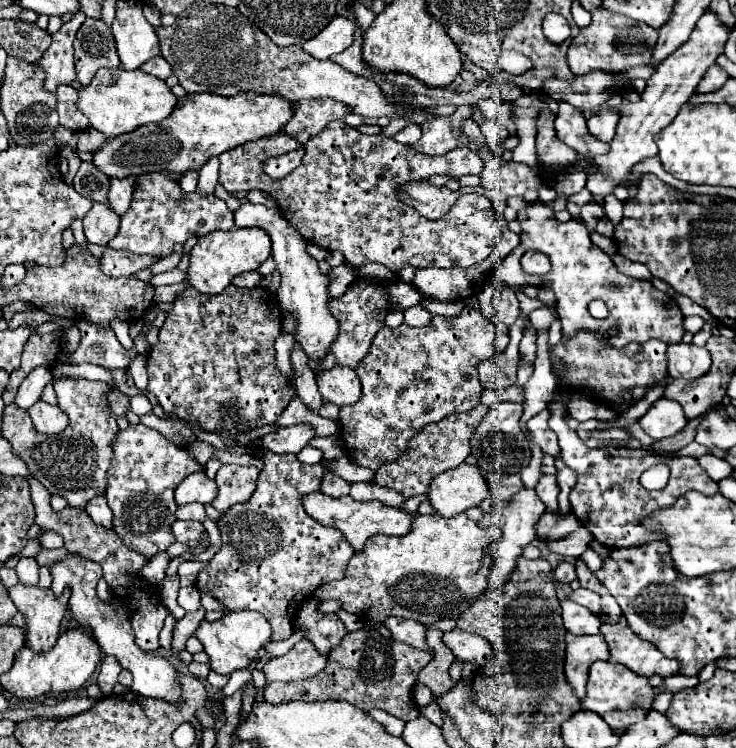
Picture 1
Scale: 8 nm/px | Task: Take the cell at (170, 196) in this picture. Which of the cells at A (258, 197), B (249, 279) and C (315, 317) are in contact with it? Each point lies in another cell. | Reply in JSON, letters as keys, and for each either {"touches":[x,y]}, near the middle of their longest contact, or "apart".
{"A":"apart","B":"apart","C":{"touches":[233,219]}}

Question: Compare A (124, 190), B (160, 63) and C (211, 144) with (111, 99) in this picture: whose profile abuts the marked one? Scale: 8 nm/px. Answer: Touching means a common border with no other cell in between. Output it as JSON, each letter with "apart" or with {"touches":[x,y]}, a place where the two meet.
{"A":"apart","B":{"touches":[152,74]},"C":{"touches":[145,123]}}

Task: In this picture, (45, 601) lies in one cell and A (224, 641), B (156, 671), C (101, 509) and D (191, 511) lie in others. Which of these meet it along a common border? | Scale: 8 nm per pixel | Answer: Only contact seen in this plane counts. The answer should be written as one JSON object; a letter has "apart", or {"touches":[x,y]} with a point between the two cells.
{"A":"apart","B":{"touches":[60,596]},"C":"apart","D":"apart"}

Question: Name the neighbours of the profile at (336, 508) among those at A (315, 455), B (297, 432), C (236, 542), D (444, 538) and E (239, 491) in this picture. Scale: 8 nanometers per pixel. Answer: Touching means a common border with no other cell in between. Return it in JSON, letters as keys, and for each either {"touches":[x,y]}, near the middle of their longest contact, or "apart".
{"A":"apart","B":"apart","C":{"touches":[324,525]},"D":{"touches":[386,535]},"E":"apart"}

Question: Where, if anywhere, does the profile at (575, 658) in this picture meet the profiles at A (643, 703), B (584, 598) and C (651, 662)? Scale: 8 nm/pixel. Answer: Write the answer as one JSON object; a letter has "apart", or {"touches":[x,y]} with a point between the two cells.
{"A":{"touches":[588,677]},"B":"apart","C":{"touches":[606,645]}}

